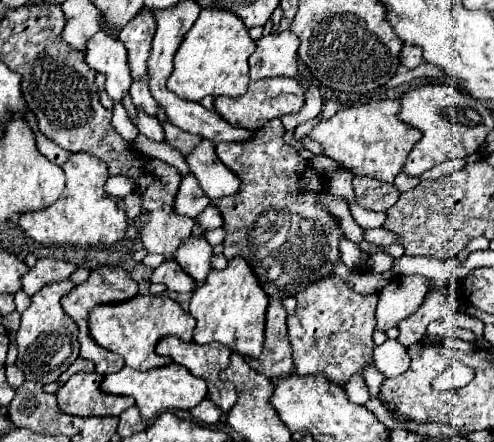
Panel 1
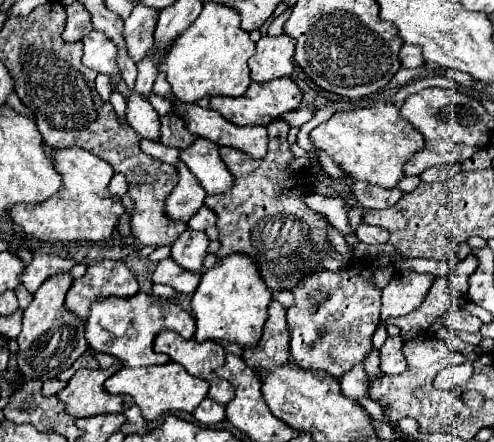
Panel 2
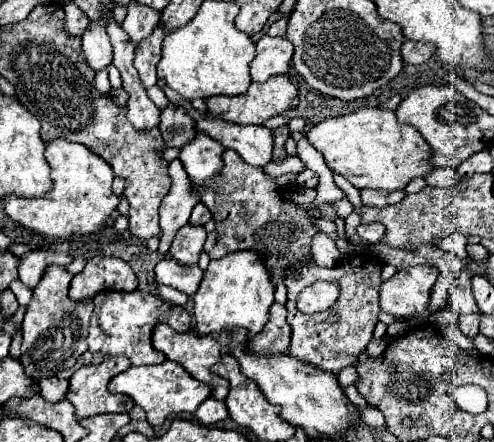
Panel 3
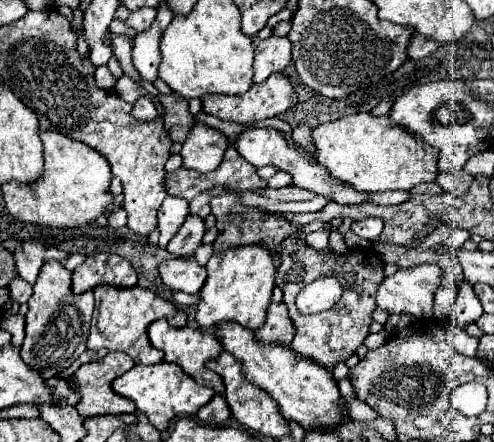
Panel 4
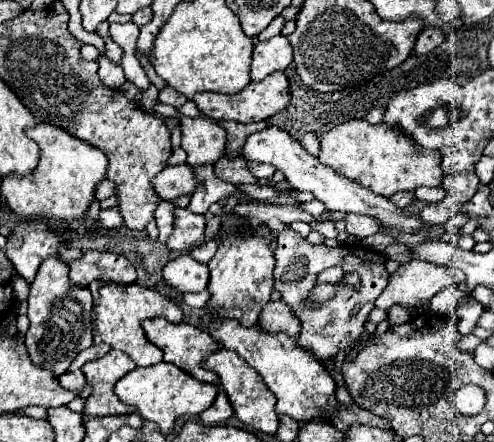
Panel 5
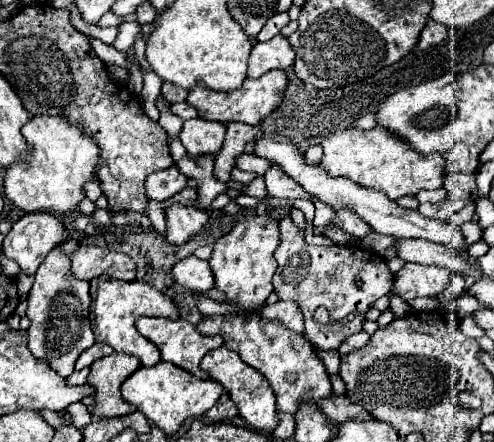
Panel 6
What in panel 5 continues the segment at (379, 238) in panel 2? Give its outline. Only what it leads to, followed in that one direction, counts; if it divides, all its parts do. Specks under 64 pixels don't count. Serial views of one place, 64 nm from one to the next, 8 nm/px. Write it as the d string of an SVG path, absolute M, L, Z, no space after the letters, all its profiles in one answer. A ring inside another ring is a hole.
M346 214L346 232L356 236L356 238L366 238L370 234L376 234L380 230L378 220L368 218L368 216L356 216L356 214Z

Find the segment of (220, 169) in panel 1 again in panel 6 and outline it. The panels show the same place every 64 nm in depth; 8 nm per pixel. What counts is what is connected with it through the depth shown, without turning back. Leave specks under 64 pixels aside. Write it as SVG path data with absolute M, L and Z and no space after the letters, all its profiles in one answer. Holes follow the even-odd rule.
M202 118L186 120L180 132L180 140L190 156L218 154L224 142L226 126L222 122L208 122Z

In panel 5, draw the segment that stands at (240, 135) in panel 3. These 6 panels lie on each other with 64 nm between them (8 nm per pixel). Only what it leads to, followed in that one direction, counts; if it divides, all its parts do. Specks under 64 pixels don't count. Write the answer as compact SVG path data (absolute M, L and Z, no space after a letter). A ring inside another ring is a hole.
M276 126L266 128L262 132L256 132L256 134L250 134L246 144L244 144L244 158L250 158L254 162L274 164L276 170L280 170L294 188L298 188L300 192L314 194L314 198L320 200L328 210L372 216L380 222L382 228L394 228L394 230L400 230L402 234L418 234L418 232L424 230L424 222L422 222L420 216L406 214L402 208L392 204L386 196L374 194L370 188L364 188L364 186L360 186L360 184L356 184L356 182L352 182L344 176L338 176L338 172L320 164L320 160L310 156L298 140L294 140L288 132L284 132Z

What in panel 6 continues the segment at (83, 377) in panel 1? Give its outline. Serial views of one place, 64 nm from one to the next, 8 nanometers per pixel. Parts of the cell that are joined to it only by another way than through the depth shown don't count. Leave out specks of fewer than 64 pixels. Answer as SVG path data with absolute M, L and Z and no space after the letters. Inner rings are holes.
M110 354L106 358L96 360L90 366L88 384L94 386L96 406L92 408L94 418L116 418L136 412L134 404L128 404L122 394L122 382L140 368L140 360L130 354Z

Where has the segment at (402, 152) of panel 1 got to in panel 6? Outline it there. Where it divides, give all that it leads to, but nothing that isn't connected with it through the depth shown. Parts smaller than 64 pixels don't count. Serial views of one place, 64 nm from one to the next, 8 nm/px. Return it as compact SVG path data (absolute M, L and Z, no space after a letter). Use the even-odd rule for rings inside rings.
M346 128L324 138L322 144L324 158L322 166L326 168L328 176L344 176L358 186L372 188L384 192L390 200L398 200L400 196L416 196L420 190L436 190L444 182L444 158L436 154L420 154L414 152L406 142L392 136L384 128L372 130L356 130Z

